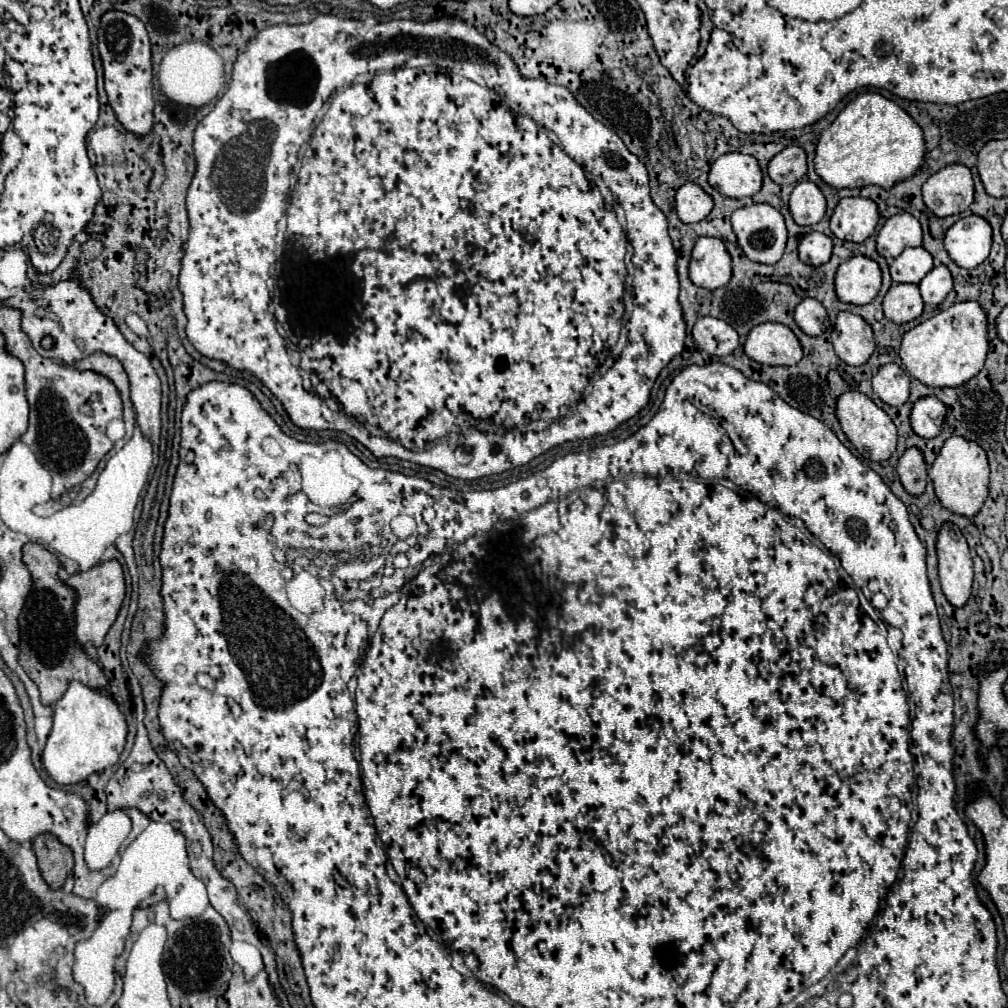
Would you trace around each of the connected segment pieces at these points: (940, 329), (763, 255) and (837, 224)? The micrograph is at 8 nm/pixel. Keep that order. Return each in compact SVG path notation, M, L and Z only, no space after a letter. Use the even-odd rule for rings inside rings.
M960 302L904 334L900 358L910 376L932 388L956 388L984 368L988 352L986 314L978 302Z
M768 204L742 206L732 214L732 230L736 232L738 248L744 252L748 260L758 262L758 264L776 264L782 258L788 232L786 232L782 214L776 208Z
M844 198L830 218L830 230L846 242L864 242L874 234L878 224L878 208L868 198Z

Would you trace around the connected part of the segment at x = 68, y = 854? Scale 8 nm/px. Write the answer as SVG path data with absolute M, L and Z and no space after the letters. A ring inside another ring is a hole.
M42 834L32 842L32 850L38 858L38 868L44 882L52 890L60 890L66 882L66 876L72 872L74 856L72 850L60 844L52 834Z

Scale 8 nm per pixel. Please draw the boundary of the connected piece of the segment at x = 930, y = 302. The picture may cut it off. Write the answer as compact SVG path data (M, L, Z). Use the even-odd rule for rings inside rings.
M938 264L926 274L926 278L918 284L918 288L926 306L940 308L940 304L946 300L948 292L952 290L952 274L944 264Z

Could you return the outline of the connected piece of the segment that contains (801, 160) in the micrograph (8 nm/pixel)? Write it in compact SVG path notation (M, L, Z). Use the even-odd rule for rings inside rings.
M788 146L768 164L768 176L776 184L796 184L806 174L806 152L800 146Z

